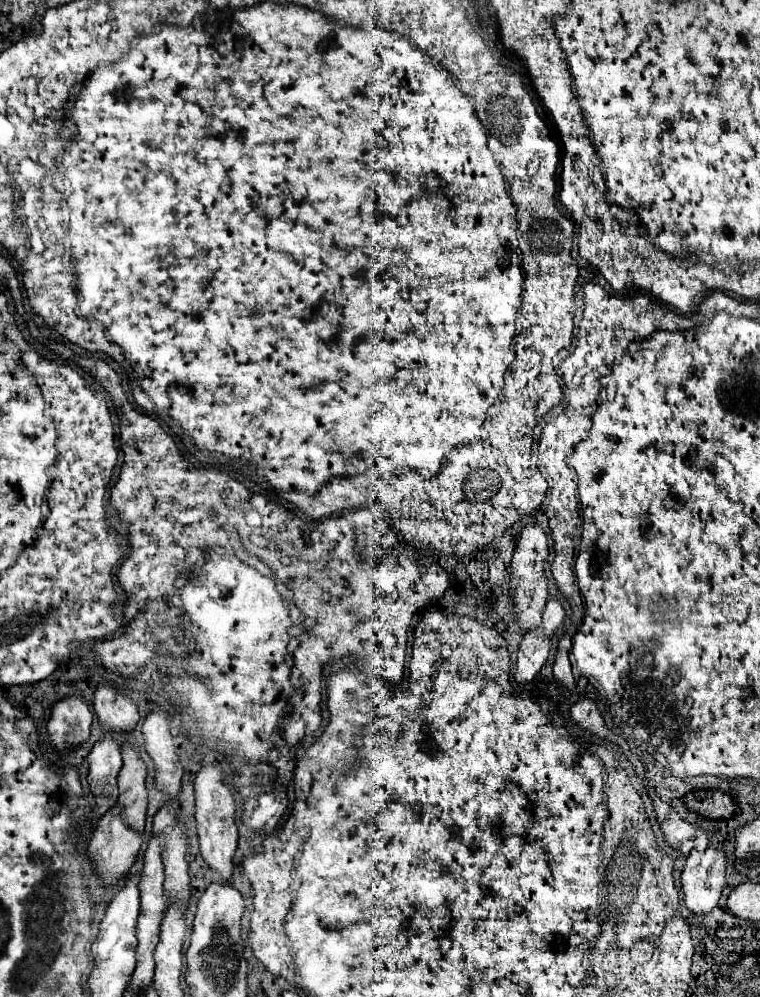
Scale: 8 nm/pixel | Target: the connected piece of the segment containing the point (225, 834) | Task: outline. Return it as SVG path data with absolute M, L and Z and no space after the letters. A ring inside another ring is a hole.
M218 763L202 767L202 771L196 777L196 827L198 827L198 841L200 841L200 853L208 867L216 871L224 881L232 877L232 857L238 843L238 829L234 823L236 817L236 799L230 793L228 787L222 783L222 767Z

